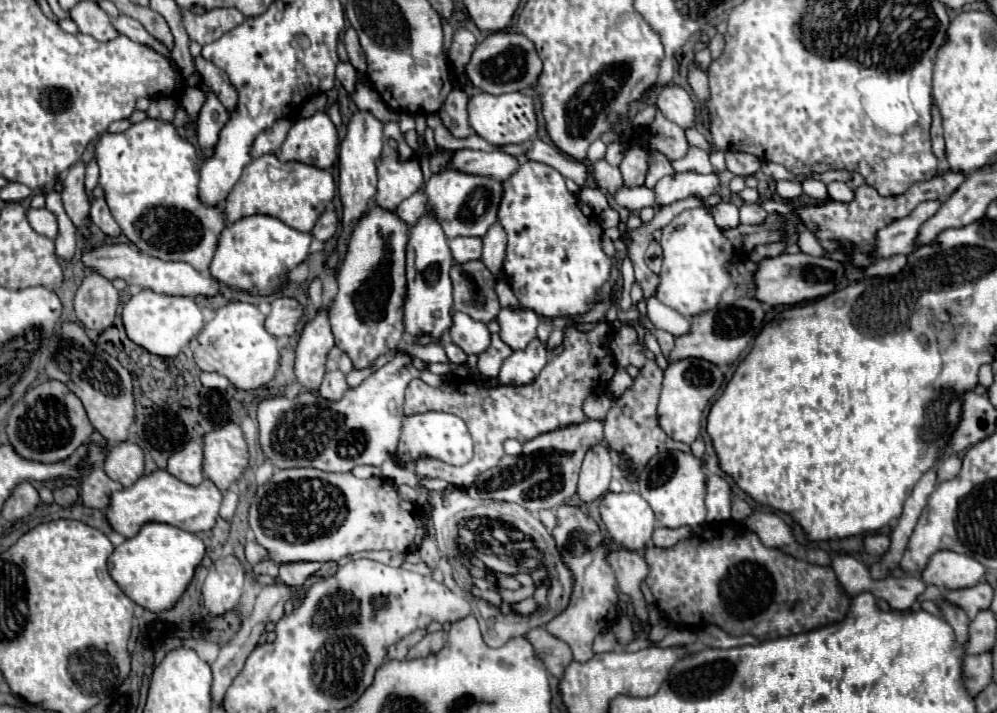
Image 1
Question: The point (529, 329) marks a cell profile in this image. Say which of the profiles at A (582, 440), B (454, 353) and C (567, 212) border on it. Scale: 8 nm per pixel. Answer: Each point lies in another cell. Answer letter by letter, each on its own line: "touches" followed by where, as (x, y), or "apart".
A: apart
B: apart
C: touches (530, 309)

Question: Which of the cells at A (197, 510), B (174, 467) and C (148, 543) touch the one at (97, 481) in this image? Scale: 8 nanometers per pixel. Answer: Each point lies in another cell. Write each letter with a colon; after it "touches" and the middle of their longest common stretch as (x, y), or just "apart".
A: touches (111, 495)
B: apart
C: apart

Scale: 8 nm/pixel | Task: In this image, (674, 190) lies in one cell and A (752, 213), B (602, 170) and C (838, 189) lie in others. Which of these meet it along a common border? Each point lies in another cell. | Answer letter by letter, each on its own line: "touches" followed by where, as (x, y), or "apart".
A: apart
B: apart
C: apart

